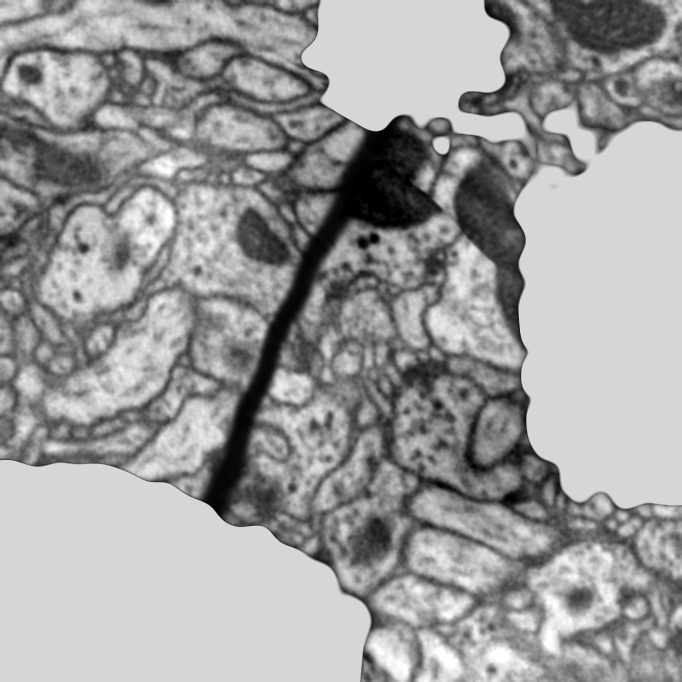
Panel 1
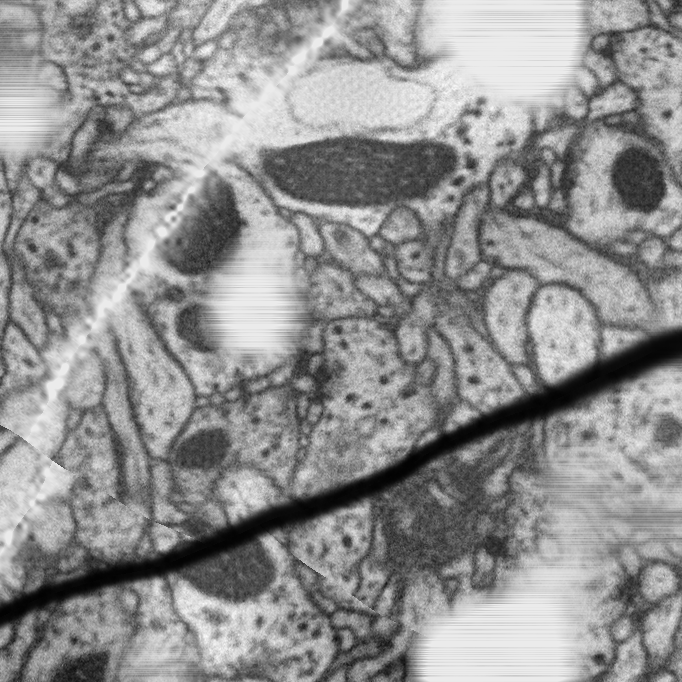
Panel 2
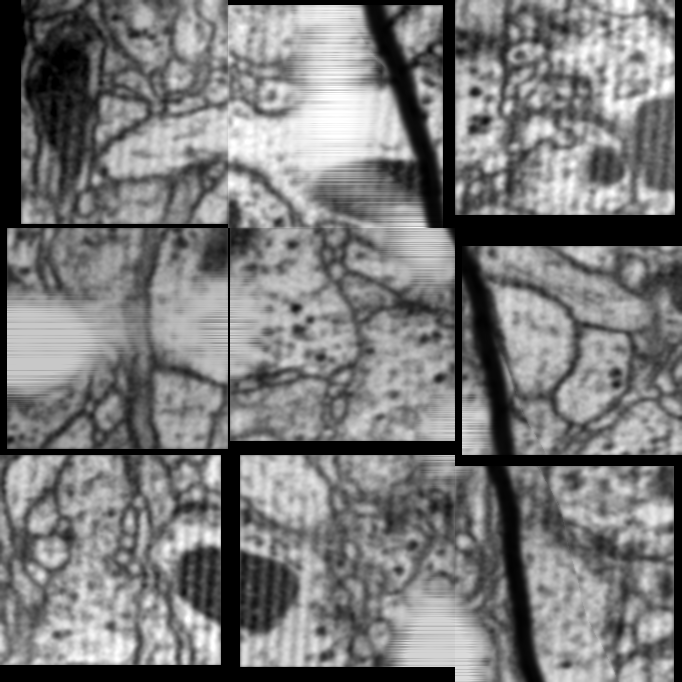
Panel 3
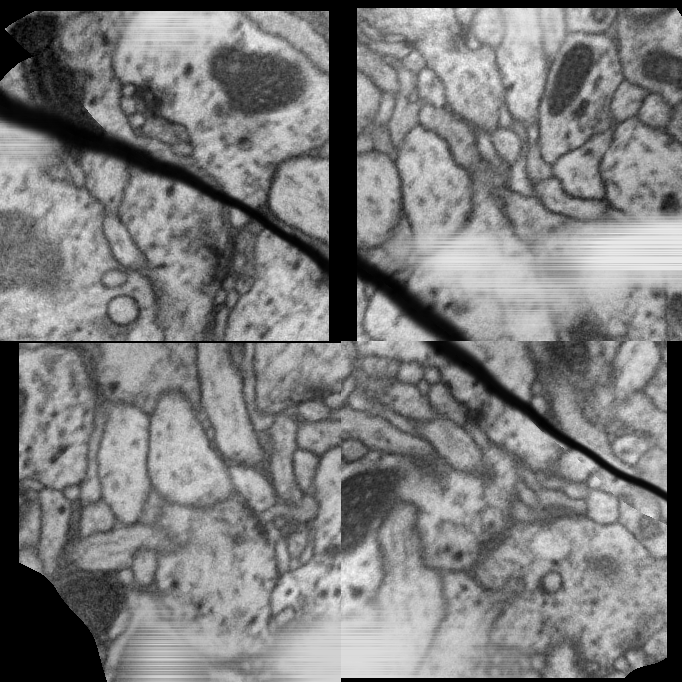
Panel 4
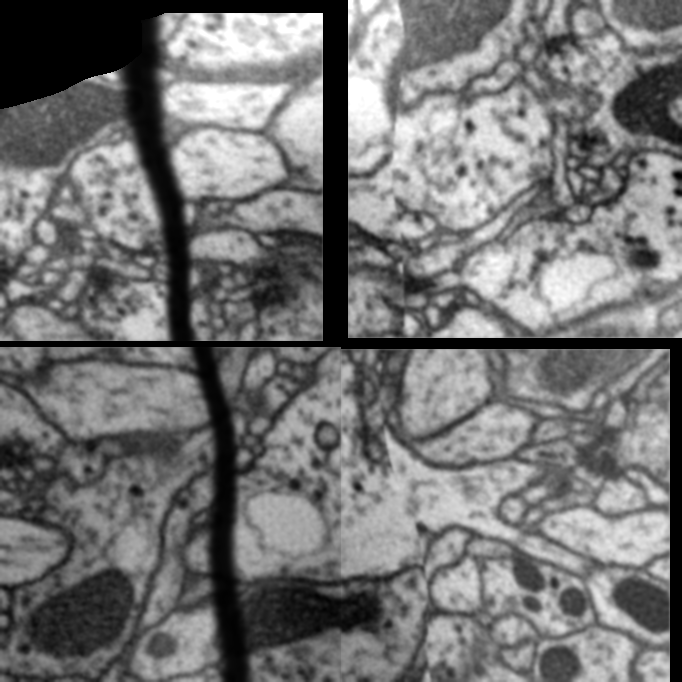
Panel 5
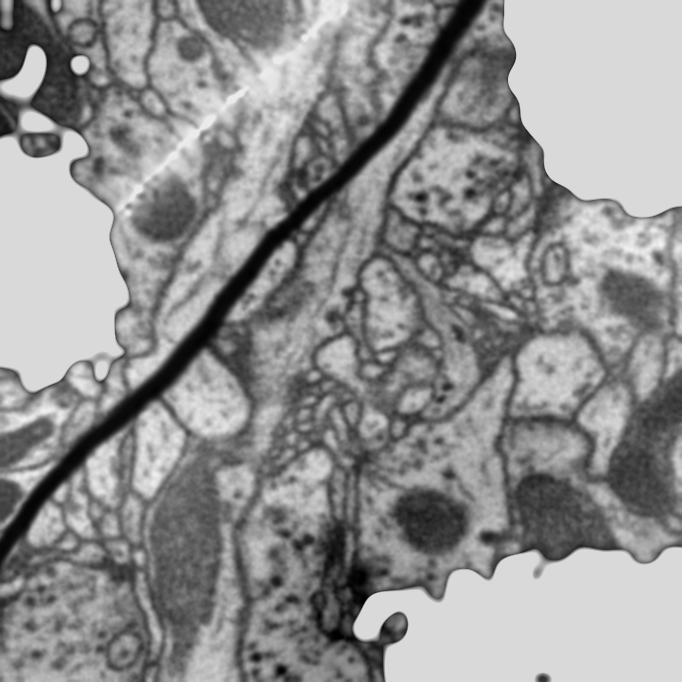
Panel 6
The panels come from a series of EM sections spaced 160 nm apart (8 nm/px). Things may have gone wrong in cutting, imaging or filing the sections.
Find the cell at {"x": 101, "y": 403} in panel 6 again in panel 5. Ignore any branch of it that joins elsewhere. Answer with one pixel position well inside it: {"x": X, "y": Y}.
{"x": 446, "y": 549}

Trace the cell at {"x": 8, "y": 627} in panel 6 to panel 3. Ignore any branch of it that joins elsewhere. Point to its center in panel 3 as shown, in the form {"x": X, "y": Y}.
{"x": 84, "y": 648}

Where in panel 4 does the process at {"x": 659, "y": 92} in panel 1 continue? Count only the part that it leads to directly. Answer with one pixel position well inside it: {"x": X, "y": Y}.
{"x": 661, "y": 534}

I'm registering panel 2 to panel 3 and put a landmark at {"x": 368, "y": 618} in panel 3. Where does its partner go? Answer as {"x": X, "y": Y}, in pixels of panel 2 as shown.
{"x": 349, "y": 603}

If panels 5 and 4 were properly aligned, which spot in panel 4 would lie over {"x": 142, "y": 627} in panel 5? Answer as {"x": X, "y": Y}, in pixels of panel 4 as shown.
{"x": 628, "y": 534}

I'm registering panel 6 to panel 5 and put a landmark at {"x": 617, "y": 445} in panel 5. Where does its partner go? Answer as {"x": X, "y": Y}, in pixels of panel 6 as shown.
{"x": 93, "y": 538}

